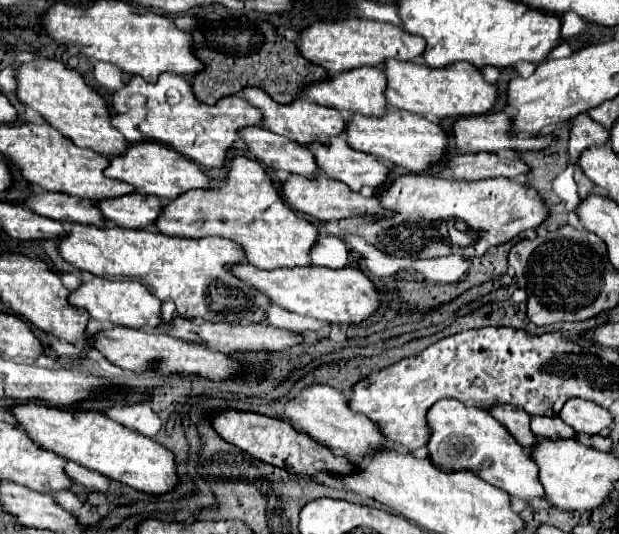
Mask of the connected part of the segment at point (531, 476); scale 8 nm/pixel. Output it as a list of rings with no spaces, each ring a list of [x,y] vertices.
[[[449,398],[445,402],[437,402],[437,406],[429,410],[429,426],[433,428],[433,436],[427,444],[429,458],[439,470],[469,470],[477,478],[483,478],[485,482],[525,502],[533,498],[545,498],[543,486],[537,476],[539,468],[533,462],[531,454],[523,446],[519,446],[509,430],[501,422],[497,422],[487,410],[477,410]]]

